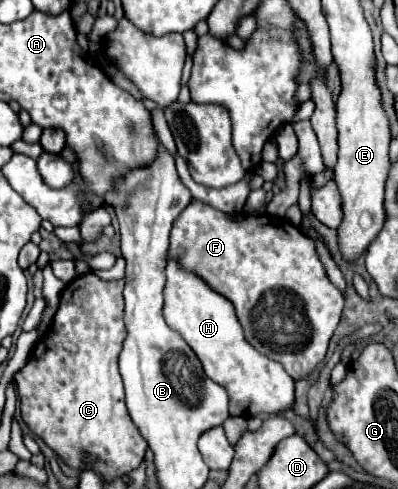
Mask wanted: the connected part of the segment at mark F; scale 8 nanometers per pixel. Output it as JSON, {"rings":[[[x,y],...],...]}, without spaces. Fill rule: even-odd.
{"rings":[[[192,198],[192,202],[184,208],[172,226],[168,256],[178,258],[186,270],[198,274],[216,292],[230,298],[236,308],[238,322],[244,328],[246,340],[258,352],[280,362],[292,378],[308,376],[324,360],[328,342],[342,316],[344,294],[330,282],[326,268],[318,258],[314,240],[304,236],[286,218],[278,218],[266,212],[226,214],[202,200]]]}

